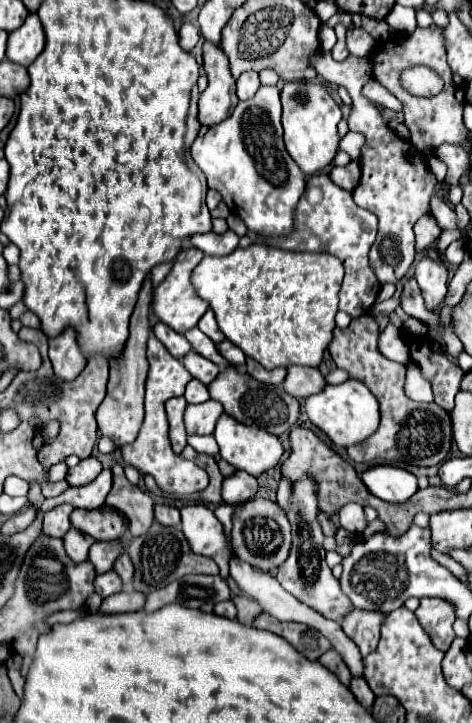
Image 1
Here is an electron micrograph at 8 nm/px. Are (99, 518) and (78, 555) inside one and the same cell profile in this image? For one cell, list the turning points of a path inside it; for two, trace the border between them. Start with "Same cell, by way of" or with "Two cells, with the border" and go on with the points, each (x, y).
Two cells, with the border (71, 527), (75, 527), (76, 529), (78, 529), (78, 531), (85, 533), (87, 536), (90, 536), (91, 538), (94, 538), (95, 541)

